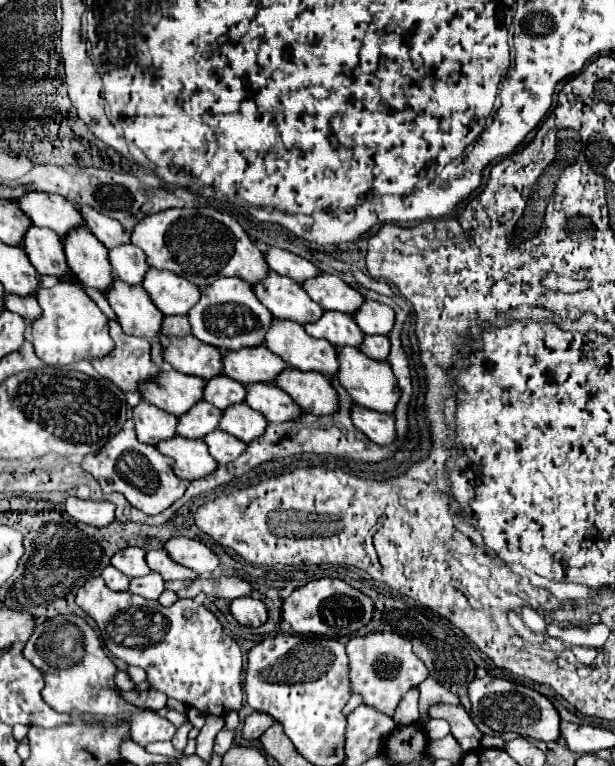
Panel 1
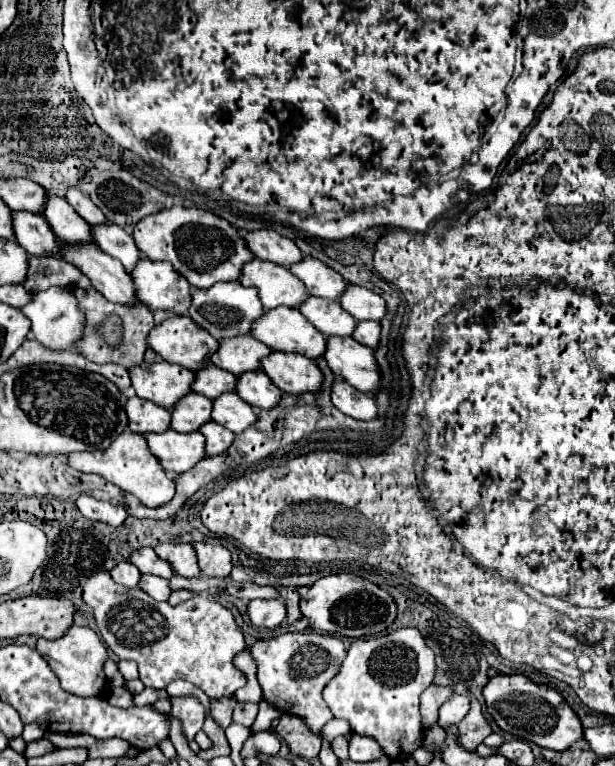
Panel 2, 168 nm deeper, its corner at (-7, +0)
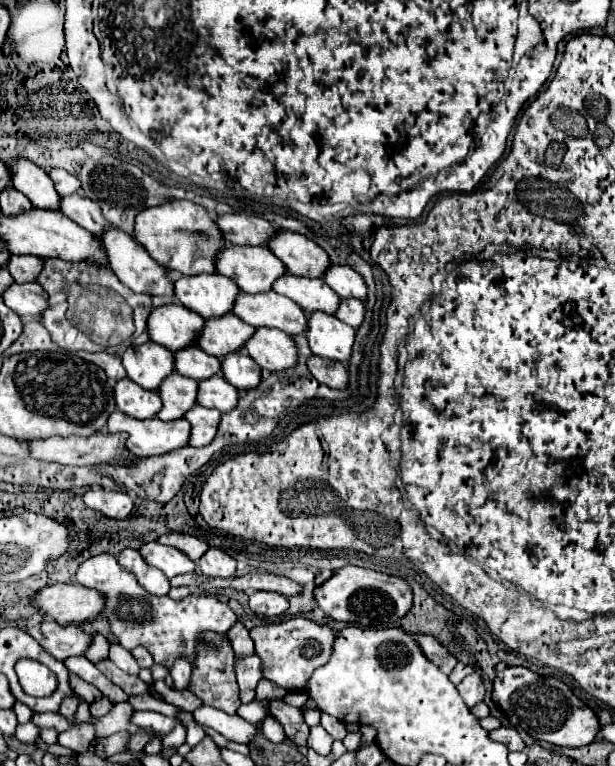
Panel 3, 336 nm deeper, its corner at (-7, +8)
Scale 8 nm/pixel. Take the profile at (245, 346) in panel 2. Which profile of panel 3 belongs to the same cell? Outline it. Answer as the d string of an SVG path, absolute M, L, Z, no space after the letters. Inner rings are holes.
M227 312L219 318L207 318L197 338L197 346L219 360L231 352L237 352L247 338L255 332L253 326L245 324L235 314Z

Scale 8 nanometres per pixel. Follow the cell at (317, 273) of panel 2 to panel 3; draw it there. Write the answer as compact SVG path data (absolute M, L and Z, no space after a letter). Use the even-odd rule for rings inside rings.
M277 230L273 234L273 238L269 238L267 248L295 276L321 278L323 270L327 270L327 266L329 266L327 252L299 232Z

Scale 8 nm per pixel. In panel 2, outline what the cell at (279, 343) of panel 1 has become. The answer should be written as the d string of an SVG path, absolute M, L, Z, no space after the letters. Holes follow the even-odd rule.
M291 308L267 310L251 328L251 336L267 344L271 350L287 354L295 352L311 360L321 358L327 350L325 336L315 332L299 310Z

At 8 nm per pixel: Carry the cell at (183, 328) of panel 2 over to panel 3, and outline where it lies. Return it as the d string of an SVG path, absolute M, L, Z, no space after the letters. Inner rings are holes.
M165 304L153 308L147 318L147 334L153 342L169 348L171 352L189 346L199 336L203 318L181 304Z

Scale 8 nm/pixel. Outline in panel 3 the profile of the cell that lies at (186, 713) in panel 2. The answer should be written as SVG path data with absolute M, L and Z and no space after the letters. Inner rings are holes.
M179 656L171 668L171 676L175 680L177 690L187 690L189 688L189 676L191 676L191 664L185 656Z

